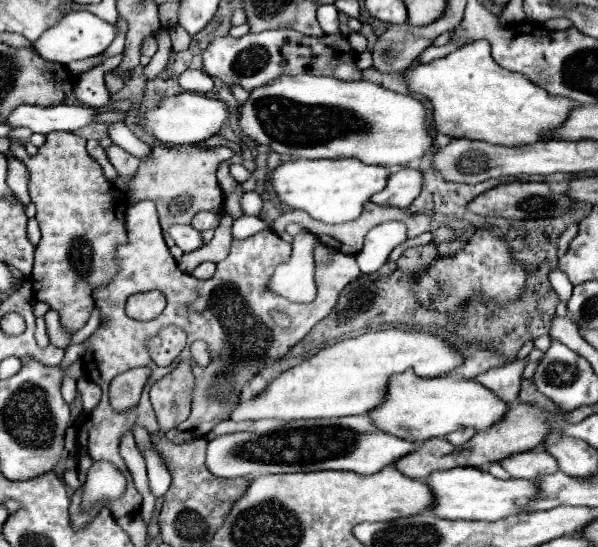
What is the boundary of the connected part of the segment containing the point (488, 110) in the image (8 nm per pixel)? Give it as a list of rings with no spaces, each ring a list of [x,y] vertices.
[[[476,40],[464,48],[436,58],[430,64],[418,64],[404,72],[410,92],[422,94],[432,102],[432,128],[450,138],[484,140],[500,146],[524,146],[540,140],[540,132],[556,128],[576,106],[572,100],[546,96],[518,72],[494,64],[488,40]]]

